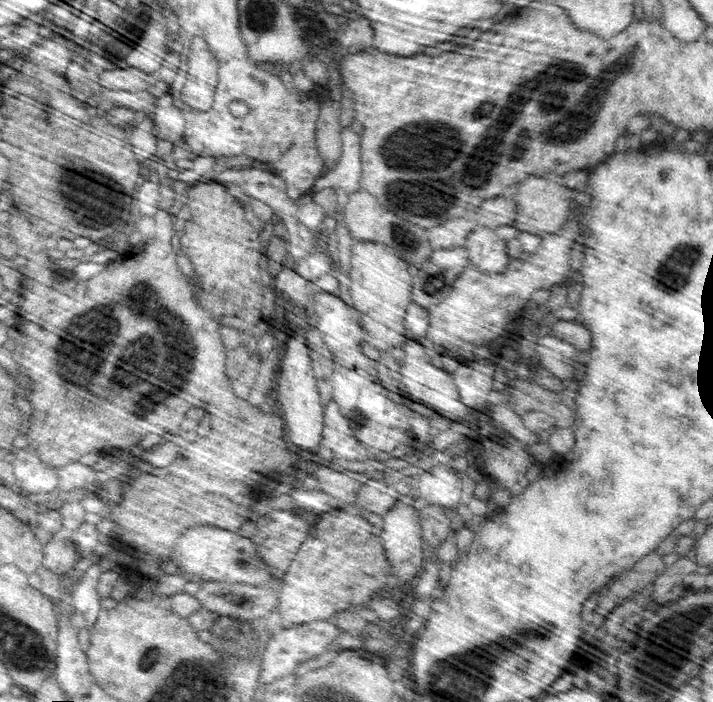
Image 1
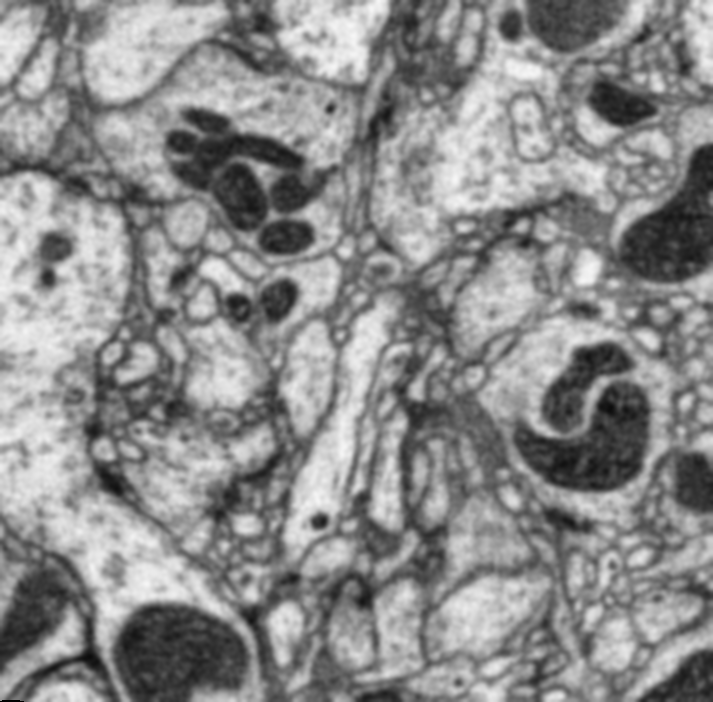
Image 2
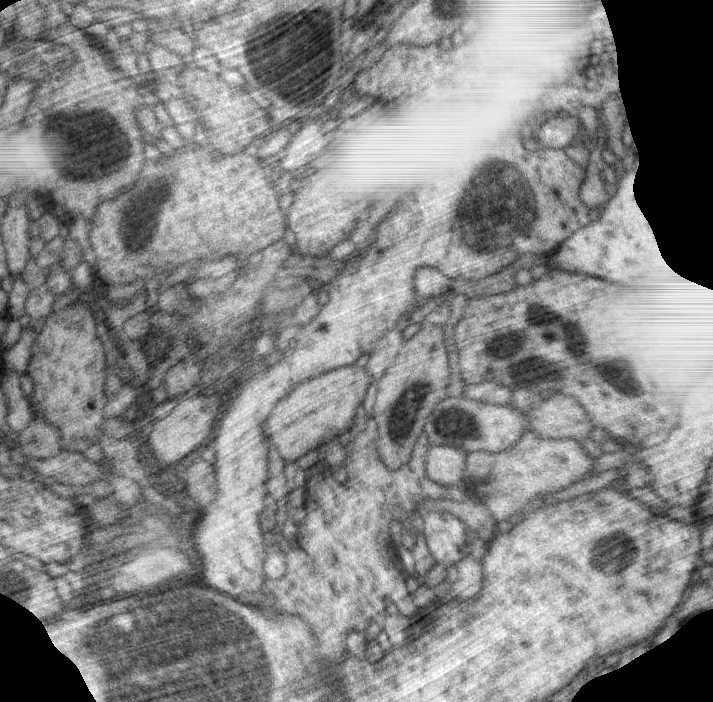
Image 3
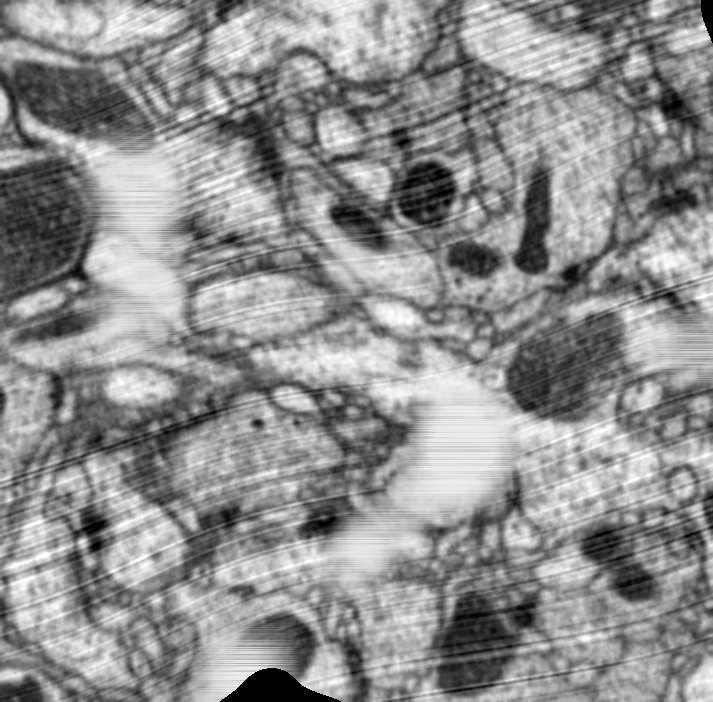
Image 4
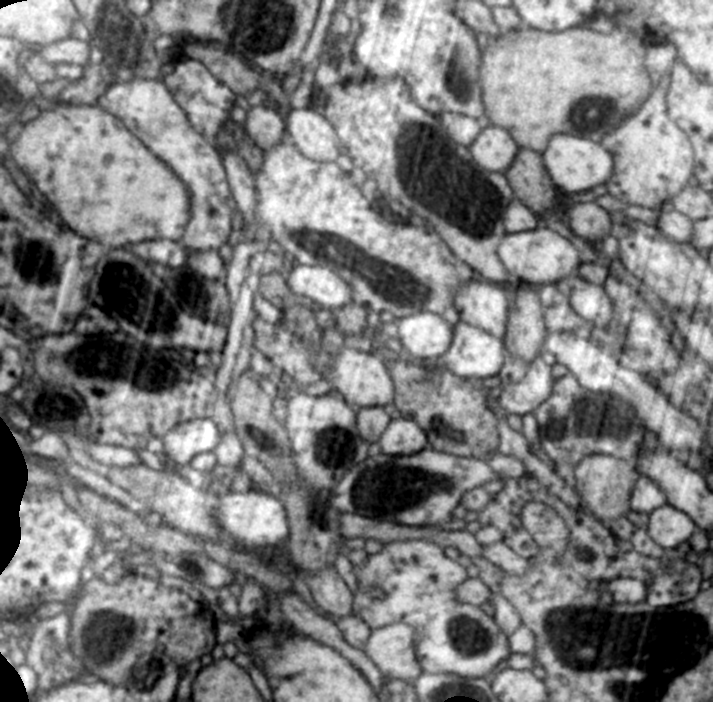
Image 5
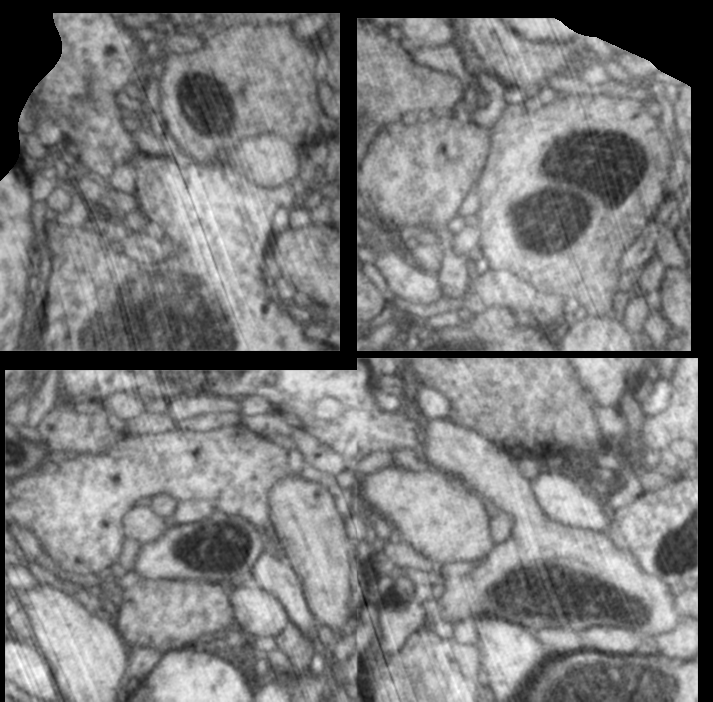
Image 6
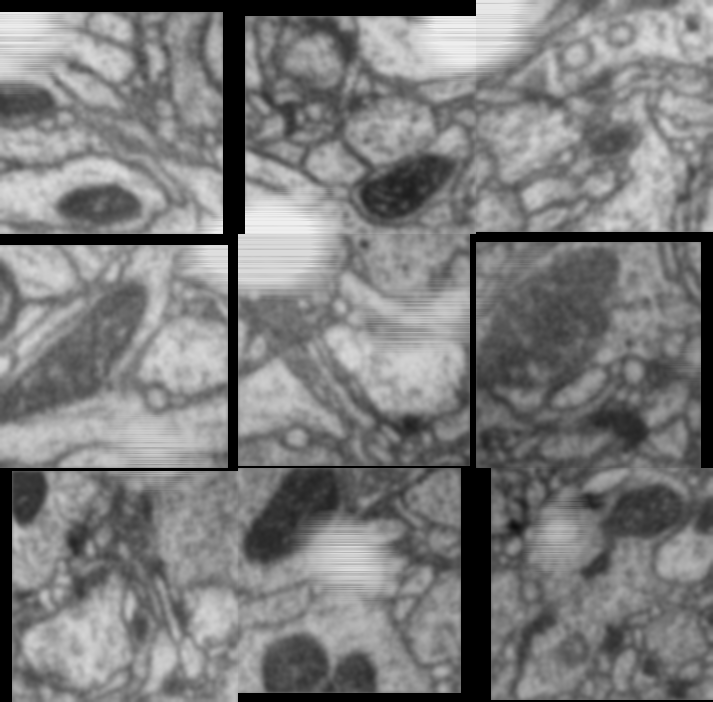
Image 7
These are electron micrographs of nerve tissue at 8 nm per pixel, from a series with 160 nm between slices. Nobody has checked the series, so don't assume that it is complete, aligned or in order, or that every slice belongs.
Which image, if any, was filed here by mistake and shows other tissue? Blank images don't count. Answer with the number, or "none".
5

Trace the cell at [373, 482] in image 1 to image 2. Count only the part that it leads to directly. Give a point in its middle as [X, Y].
[326, 556]

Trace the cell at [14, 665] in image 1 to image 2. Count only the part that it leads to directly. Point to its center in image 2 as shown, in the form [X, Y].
[690, 675]

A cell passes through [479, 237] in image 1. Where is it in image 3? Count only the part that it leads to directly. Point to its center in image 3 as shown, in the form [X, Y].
[443, 465]

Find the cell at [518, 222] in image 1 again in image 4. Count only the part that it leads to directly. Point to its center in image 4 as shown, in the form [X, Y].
[494, 169]

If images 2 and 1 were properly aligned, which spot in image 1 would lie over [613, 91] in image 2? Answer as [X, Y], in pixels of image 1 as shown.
[130, 33]

